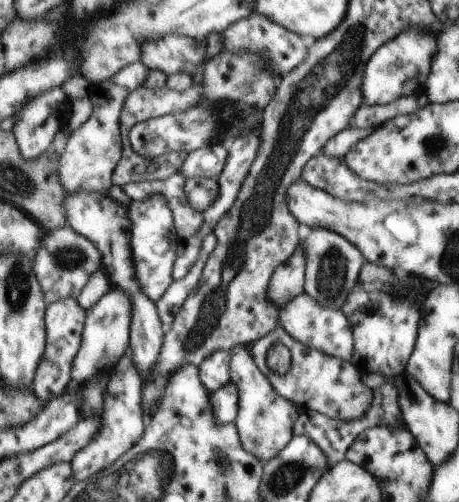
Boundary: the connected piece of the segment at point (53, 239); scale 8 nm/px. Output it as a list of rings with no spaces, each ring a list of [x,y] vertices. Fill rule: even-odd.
[[[69,225],[50,231],[41,248],[32,256],[35,276],[46,298],[46,305],[50,306],[69,297],[76,299],[87,285],[87,281],[91,279],[91,275],[103,268],[102,261],[103,256],[95,245],[86,237],[76,234]]]

